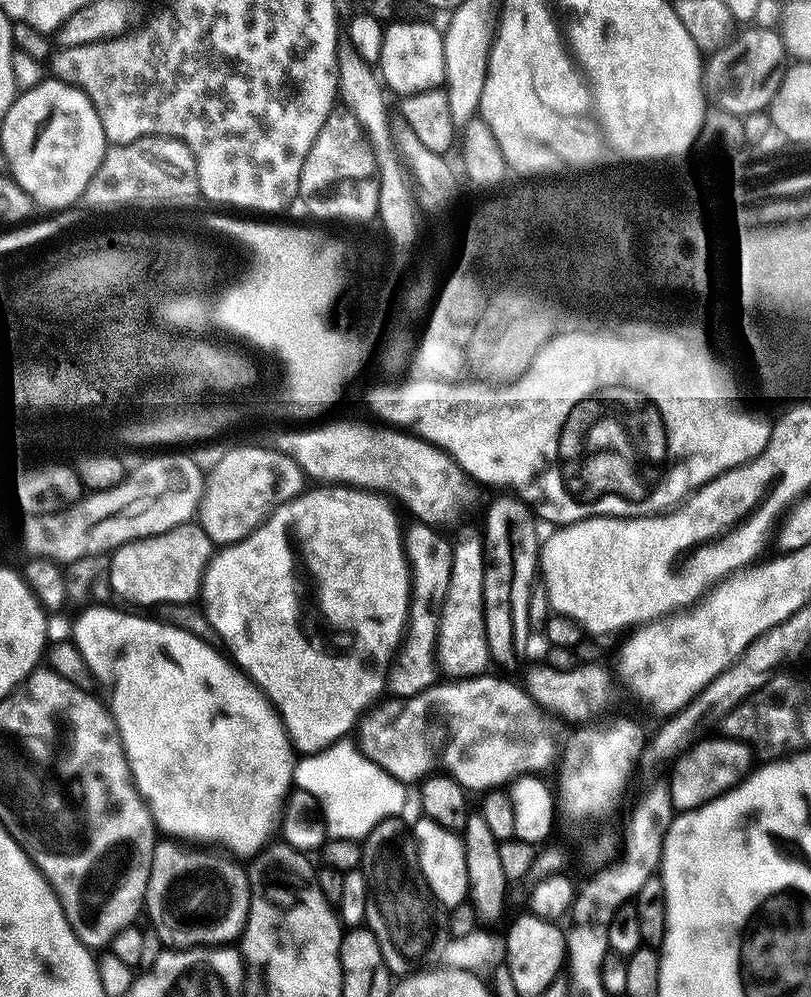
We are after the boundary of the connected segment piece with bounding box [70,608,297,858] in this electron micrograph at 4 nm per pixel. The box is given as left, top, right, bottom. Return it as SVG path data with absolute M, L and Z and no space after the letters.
M116 608L86 609L73 622L70 639L82 654L86 666L90 666L90 670L96 675L97 681L101 685L109 684L112 687L112 704L110 703L112 720L116 723L116 729L124 747L124 756L128 759L128 765L132 771L132 780L136 783L140 797L148 804L152 821L155 822L161 833L167 834L169 837L181 838L186 842L215 842L237 858L255 856L261 848L269 843L268 835L271 832L273 835L285 799L294 784L293 772L297 761L294 759L294 749L288 739L288 733L284 729L284 724L280 721L280 716L277 715L268 699L264 697L264 693L232 663L227 655L219 656L213 645L202 642L194 634L176 628L167 622L161 622L159 619L157 619L158 621L147 620L144 616L135 616L132 613L135 611L124 611L128 612L119 612Z

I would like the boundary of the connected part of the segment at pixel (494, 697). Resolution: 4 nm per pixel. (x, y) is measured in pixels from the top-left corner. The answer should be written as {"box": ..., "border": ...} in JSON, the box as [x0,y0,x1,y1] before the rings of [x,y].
{"box":[358,675,558,794],"border":[[[492,675],[471,676],[468,680],[452,678],[444,682],[448,684],[431,684],[429,688],[422,690],[422,694],[407,698],[388,698],[377,703],[358,726],[359,749],[366,758],[405,786],[415,785],[425,776],[435,773],[439,764],[444,767],[441,769],[447,775],[453,776],[472,794],[503,789],[520,776],[546,773],[544,771],[555,760],[557,763],[558,744],[556,748],[556,736],[544,721],[544,709],[528,697],[527,691],[519,683],[511,684],[508,680]]]}

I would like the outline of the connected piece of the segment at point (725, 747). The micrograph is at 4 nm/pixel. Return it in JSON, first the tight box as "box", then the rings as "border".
{"box":[666,734,753,813],"border":[[[727,734],[719,735],[709,735],[707,738],[697,740],[671,765],[672,777],[667,777],[666,783],[670,790],[672,807],[677,813],[689,812],[691,808],[700,808],[724,792],[729,792],[753,771],[753,749],[749,748],[745,741],[735,740]]]}

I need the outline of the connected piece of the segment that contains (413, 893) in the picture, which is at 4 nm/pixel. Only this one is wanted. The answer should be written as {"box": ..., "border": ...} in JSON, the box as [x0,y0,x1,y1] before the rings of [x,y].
{"box":[362,818,450,978],"border":[[[400,818],[384,820],[374,826],[362,840],[362,871],[366,878],[366,926],[372,931],[374,938],[378,938],[378,946],[382,946],[382,958],[396,978],[413,975],[427,965],[424,964],[427,960],[438,959],[444,943],[450,940],[448,928],[439,928],[436,925],[438,905],[422,878],[422,870],[418,866],[416,841],[412,839],[412,833],[406,824],[404,828],[402,821]]]}

